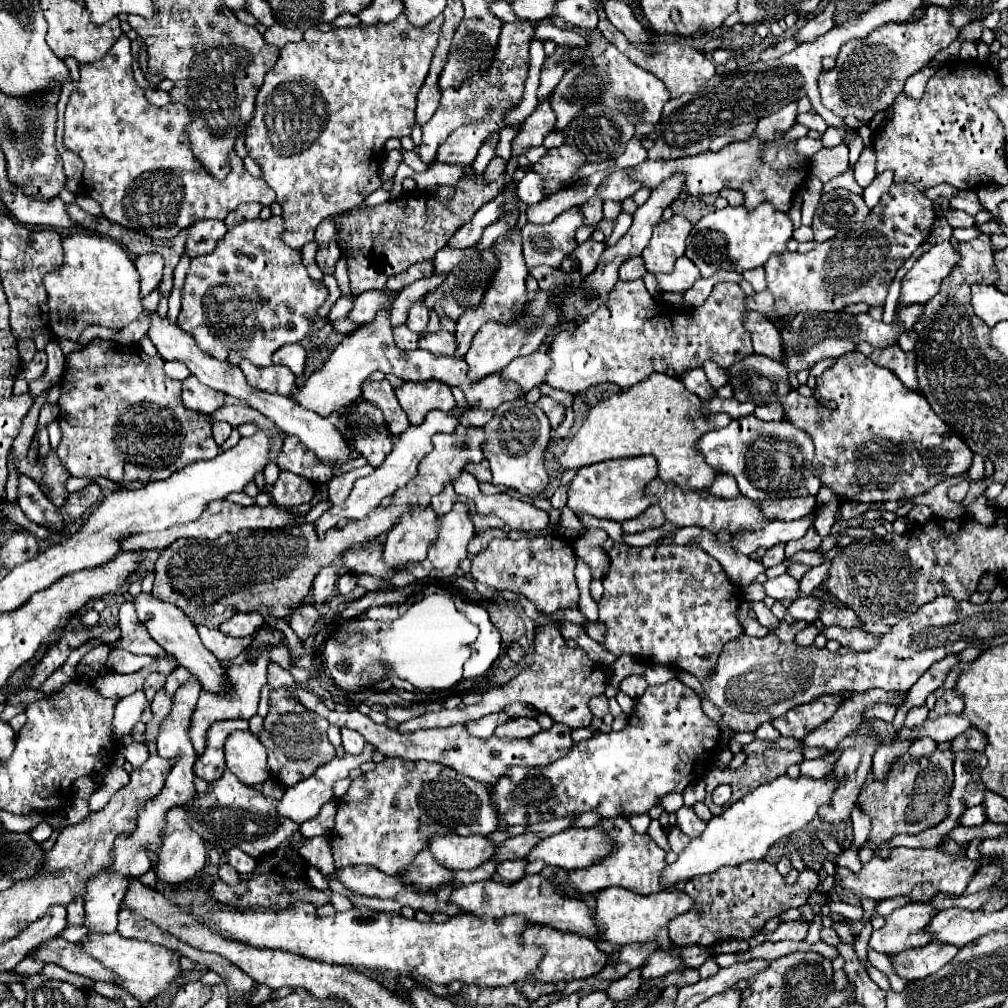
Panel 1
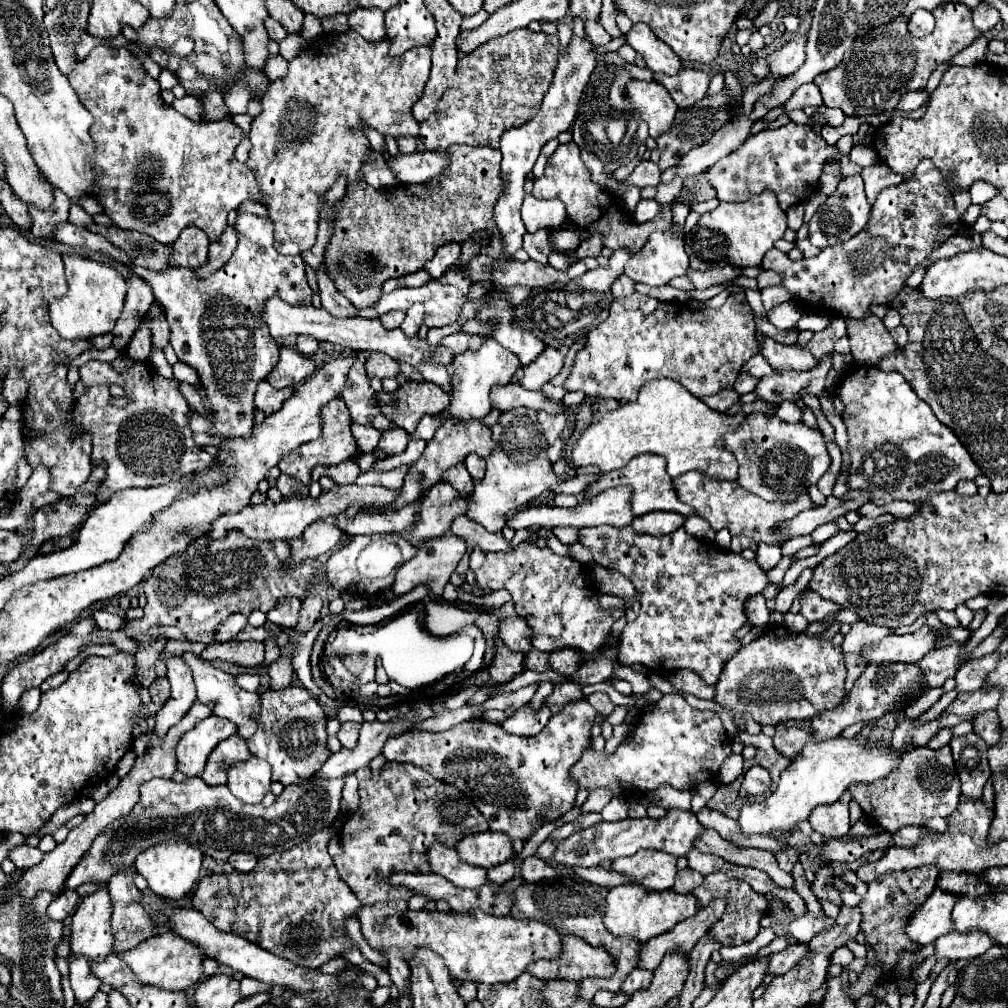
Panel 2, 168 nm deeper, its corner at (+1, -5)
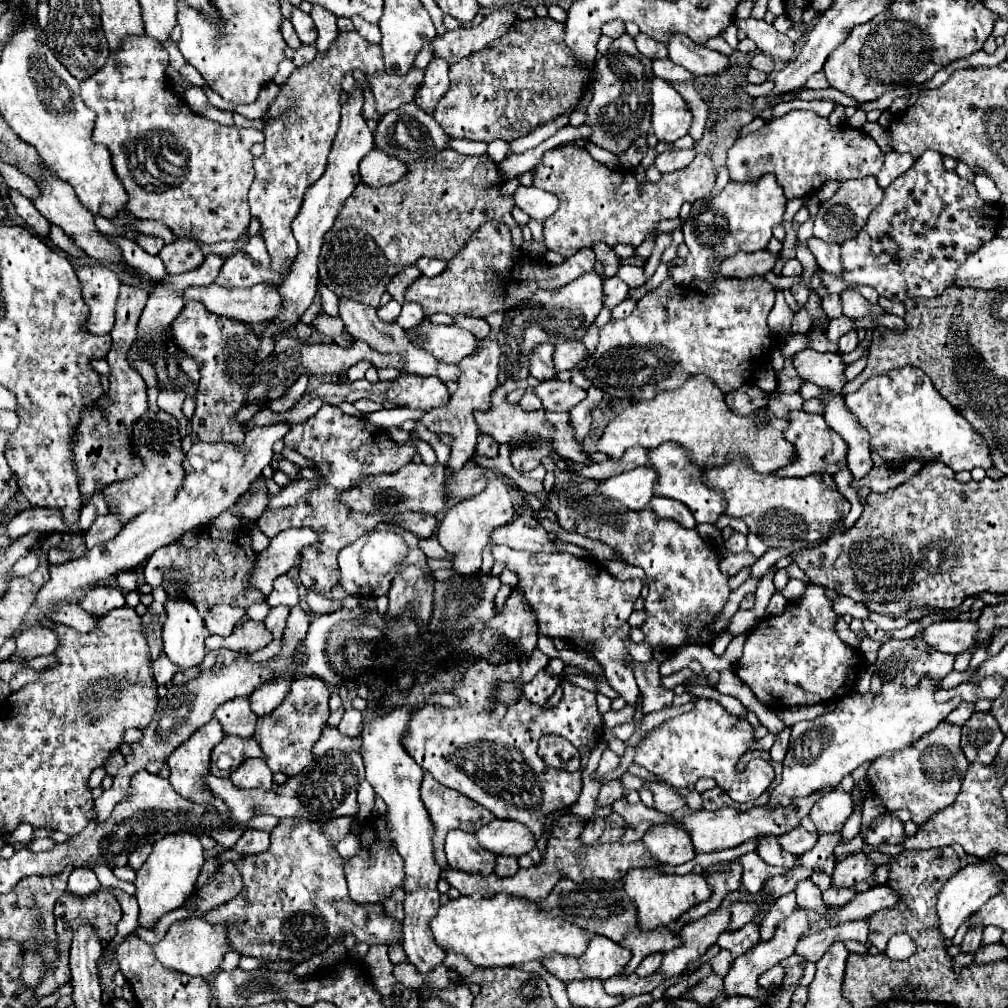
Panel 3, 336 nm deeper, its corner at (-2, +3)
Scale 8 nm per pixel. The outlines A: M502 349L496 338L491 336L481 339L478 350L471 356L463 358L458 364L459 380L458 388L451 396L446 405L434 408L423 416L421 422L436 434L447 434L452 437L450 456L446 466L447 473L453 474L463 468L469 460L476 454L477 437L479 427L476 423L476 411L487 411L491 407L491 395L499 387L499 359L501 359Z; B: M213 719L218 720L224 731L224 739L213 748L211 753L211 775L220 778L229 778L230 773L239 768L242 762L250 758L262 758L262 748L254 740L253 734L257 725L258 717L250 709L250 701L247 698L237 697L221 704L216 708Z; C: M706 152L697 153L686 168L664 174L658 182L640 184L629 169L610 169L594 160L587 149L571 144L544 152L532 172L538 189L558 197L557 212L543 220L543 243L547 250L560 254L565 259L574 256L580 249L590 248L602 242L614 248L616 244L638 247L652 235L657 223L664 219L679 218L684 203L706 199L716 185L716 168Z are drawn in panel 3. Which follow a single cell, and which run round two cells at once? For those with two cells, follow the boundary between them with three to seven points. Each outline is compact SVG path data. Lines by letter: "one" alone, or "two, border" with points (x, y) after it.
A: one
B: two, border (224, 735), (238, 736), (252, 738)
C: one

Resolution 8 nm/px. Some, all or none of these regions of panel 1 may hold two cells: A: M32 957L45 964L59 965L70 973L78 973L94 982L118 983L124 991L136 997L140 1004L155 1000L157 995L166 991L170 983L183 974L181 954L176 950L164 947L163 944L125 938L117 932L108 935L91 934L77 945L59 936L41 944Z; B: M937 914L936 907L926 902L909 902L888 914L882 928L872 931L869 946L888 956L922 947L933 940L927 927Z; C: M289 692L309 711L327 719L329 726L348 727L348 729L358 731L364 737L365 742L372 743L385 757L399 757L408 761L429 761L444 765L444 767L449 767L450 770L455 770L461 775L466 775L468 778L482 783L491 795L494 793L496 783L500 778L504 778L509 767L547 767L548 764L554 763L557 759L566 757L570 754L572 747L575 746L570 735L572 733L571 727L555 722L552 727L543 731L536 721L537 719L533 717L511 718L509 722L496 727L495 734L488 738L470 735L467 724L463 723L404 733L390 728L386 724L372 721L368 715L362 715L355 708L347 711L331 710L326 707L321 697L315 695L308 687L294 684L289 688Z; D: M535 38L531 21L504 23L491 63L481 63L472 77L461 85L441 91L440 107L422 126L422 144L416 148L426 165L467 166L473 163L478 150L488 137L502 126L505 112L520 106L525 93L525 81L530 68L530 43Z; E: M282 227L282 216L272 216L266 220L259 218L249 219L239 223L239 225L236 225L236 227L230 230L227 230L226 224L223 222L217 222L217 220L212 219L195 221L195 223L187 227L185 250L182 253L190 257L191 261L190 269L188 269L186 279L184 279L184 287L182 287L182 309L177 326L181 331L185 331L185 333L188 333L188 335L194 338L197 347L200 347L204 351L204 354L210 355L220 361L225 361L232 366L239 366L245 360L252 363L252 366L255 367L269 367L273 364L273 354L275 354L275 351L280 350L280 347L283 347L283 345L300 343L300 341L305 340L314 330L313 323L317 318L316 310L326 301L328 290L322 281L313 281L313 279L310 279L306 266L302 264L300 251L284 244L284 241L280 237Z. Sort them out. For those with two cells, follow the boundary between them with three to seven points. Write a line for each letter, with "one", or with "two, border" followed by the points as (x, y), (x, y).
A: two, border (80, 944), (93, 958), (96, 958), (109, 968), (116, 975), (118, 982)
B: one
C: two, border (540, 729), (538, 732), (527, 737), (503, 737), (494, 734)
D: two, border (504, 112), (494, 108), (481, 121), (473, 125), (458, 126), (439, 145), (433, 163)
E: two, border (227, 230), (211, 251), (191, 259)

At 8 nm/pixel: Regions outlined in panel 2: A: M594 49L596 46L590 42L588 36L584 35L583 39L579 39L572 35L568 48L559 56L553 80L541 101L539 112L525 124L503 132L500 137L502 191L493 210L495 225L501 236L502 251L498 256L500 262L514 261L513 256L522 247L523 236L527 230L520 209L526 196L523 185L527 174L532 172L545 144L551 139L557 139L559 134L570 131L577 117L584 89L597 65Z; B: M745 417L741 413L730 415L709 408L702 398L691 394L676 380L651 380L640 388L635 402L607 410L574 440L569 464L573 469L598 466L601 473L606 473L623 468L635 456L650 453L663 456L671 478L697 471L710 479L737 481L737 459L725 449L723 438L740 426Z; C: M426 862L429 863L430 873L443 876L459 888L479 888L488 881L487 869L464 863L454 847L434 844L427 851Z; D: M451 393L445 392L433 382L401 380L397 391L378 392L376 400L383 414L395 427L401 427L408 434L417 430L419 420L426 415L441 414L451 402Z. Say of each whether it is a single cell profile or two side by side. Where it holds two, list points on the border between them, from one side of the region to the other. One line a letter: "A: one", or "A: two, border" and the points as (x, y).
A: one
B: one
C: one
D: one

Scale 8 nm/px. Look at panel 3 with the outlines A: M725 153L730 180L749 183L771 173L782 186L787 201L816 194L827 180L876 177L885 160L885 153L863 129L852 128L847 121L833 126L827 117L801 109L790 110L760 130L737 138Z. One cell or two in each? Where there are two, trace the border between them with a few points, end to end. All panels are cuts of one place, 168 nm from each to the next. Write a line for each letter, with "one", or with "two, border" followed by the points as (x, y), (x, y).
A: one

